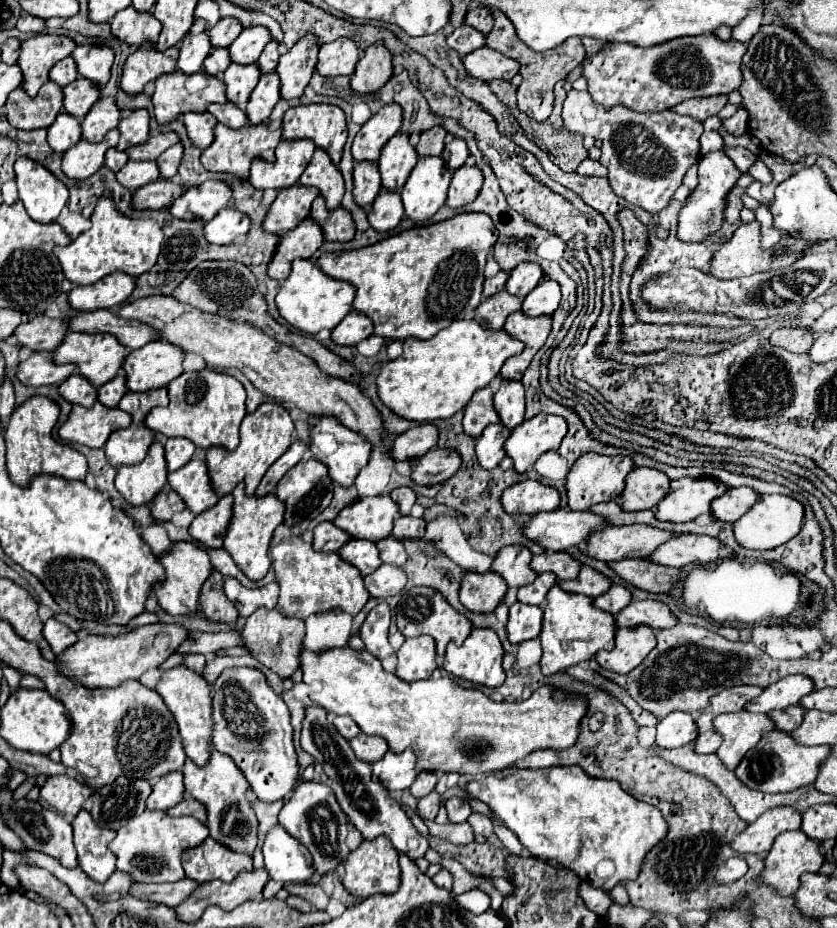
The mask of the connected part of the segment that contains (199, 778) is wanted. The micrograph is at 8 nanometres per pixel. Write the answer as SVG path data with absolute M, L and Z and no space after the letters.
M211 751L211 759L207 767L195 767L189 759L183 767L185 773L185 793L189 793L193 799L205 805L207 809L207 827L209 837L213 837L217 843L229 847L235 853L245 853L253 857L253 851L257 847L257 817L249 805L247 789L249 783L243 779L243 773L227 759L227 755L217 755L217 751Z

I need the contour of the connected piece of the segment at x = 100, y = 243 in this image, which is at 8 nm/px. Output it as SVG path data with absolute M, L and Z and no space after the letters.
M109 195L101 197L91 215L91 229L81 233L67 247L55 247L55 255L63 267L65 279L73 285L91 285L99 279L121 271L131 277L147 273L159 257L163 243L163 231L153 219L129 219L115 209L115 203Z

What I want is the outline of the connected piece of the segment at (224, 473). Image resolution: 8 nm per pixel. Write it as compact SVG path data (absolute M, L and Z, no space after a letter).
M263 403L253 415L247 415L241 423L241 443L235 451L225 451L221 447L209 447L205 453L207 473L213 491L223 497L229 495L237 483L245 483L245 495L253 495L265 471L289 449L293 435L293 421L285 407L279 403Z

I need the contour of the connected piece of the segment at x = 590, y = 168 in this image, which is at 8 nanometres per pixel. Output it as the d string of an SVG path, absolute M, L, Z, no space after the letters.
M585 159L577 167L577 173L583 177L607 177L607 169L599 161L591 161L591 159Z

